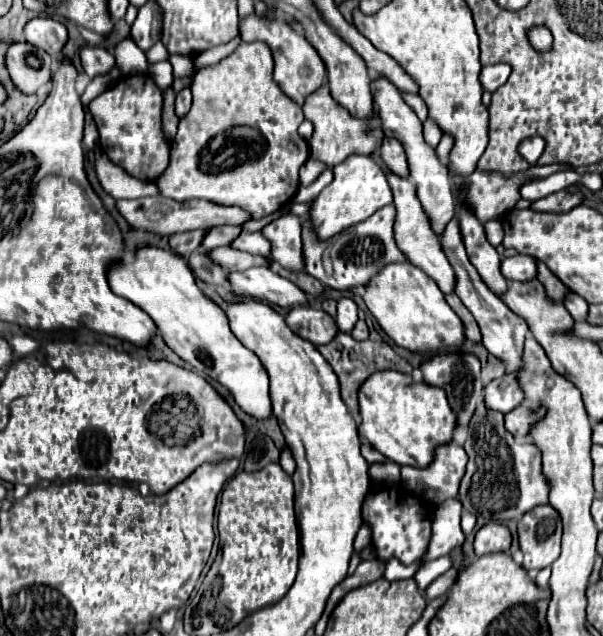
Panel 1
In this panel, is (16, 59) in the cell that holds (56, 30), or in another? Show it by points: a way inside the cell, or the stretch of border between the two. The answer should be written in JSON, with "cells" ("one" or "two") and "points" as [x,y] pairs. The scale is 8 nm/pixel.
{"cells":"two","points":[[26,41],[29,44],[35,46],[35,48],[40,48],[41,50],[44,50],[45,52],[47,52],[47,54],[50,54],[54,59]]}

